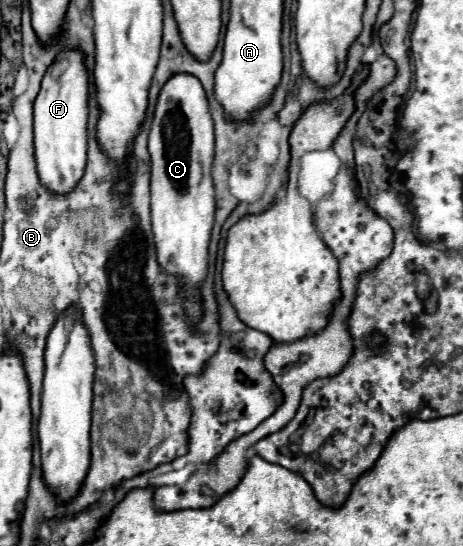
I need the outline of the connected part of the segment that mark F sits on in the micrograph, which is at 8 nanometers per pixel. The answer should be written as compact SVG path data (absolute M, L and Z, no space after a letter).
M78 50L62 52L42 80L40 94L34 102L34 156L36 170L42 186L58 196L68 194L84 176L86 168L86 122L88 122L88 72L84 68L84 56Z

